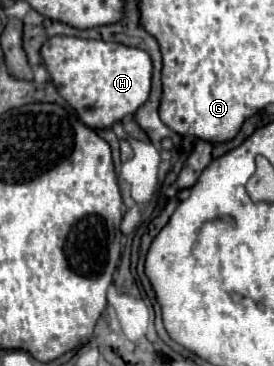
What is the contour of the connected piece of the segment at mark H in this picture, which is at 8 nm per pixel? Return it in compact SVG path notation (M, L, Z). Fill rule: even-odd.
M57 35L43 43L41 59L57 93L91 129L109 129L125 115L133 115L149 97L151 57L137 47Z

